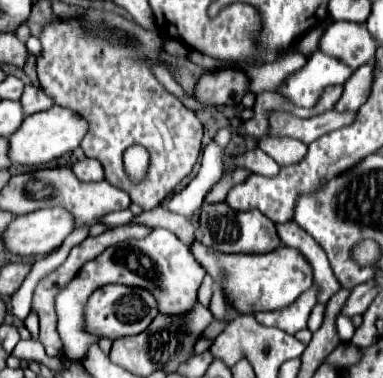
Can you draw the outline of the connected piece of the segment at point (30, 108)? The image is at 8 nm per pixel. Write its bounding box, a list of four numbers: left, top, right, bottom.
[20,84,54,116]

